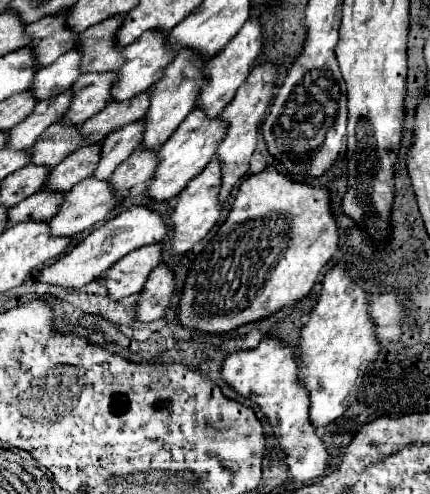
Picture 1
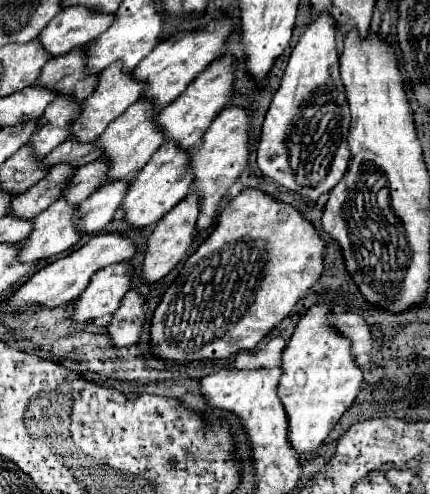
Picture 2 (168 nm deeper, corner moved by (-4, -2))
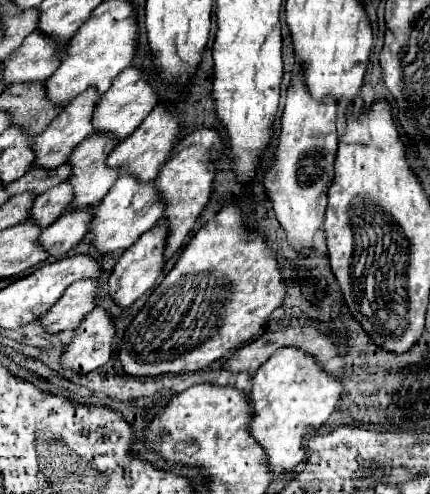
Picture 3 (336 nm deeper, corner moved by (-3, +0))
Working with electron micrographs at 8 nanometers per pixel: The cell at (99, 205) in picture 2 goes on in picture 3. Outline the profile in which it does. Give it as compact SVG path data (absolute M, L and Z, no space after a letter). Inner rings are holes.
M92 209L78 213L64 213L54 221L54 225L42 229L38 245L46 249L50 259L64 257L74 245L78 245L86 235L86 225L92 215Z

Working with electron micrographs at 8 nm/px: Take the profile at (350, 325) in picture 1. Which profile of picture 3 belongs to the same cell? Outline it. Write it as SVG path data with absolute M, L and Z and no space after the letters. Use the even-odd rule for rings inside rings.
M278 349L252 377L248 399L252 403L252 421L248 433L266 453L270 473L292 473L304 459L304 441L314 433L334 411L342 393L342 383L326 375L316 361L304 357L298 349Z

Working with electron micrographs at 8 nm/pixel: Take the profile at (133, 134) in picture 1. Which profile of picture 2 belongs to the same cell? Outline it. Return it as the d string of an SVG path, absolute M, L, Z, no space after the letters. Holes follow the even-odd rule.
M97 159L79 167L73 179L69 181L63 197L71 199L71 203L85 201L93 191L97 191L99 187L103 187L103 183L107 183L107 171L109 171L107 159Z

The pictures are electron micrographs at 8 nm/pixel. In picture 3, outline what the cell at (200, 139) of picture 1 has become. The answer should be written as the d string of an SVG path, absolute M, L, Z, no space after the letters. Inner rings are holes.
M120 173L118 181L112 185L108 195L94 207L94 217L88 223L86 239L100 255L108 255L108 253L114 255L134 245L142 233L146 233L162 219L162 213L164 207L162 201L158 201L152 183L138 185L134 177L126 177L126 173Z

